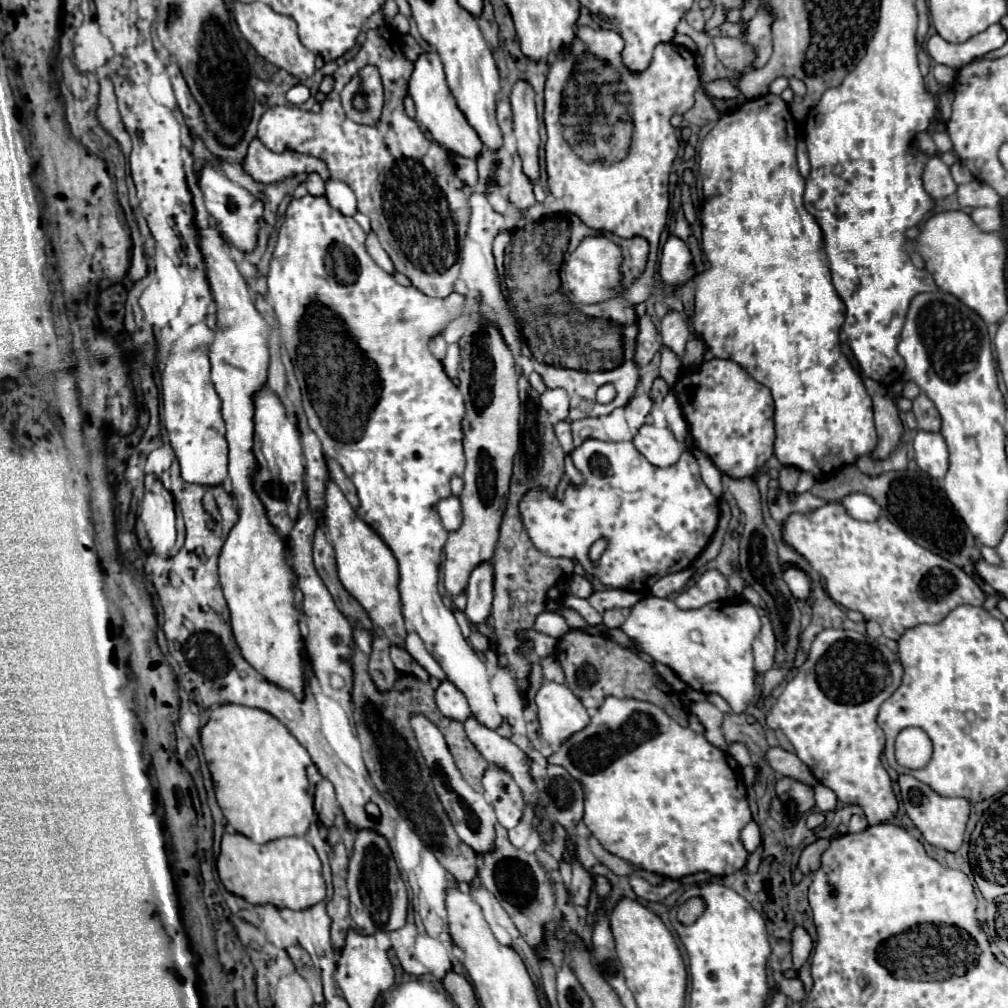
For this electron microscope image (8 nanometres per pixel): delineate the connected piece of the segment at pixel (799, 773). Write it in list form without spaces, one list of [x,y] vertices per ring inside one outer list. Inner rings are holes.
[[[782,747],[768,749],[768,763],[770,763],[770,767],[774,771],[778,771],[778,773],[782,773],[786,777],[794,777],[798,781],[816,785],[816,779],[812,777],[810,769],[806,765],[802,765],[802,769],[800,769],[800,759],[796,757],[796,753],[788,753]]]

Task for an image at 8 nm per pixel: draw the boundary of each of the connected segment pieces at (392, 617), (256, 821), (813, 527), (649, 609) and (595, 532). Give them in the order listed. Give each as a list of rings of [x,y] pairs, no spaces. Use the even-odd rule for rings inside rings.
[[[328,481],[326,485],[326,531],[328,539],[334,545],[336,563],[338,563],[338,575],[346,591],[364,607],[372,623],[384,631],[384,637],[390,641],[390,645],[404,647],[406,641],[406,625],[400,609],[400,573],[398,573],[398,561],[384,545],[378,533],[374,533],[350,507],[344,493],[338,489],[336,483]]]
[[[220,705],[210,711],[210,719],[200,731],[200,741],[212,773],[218,805],[238,833],[256,843],[268,843],[290,835],[302,837],[308,827],[317,822],[314,797],[306,793],[306,767],[310,765],[310,755],[274,715],[244,705]]]
[[[840,501],[826,503],[826,505],[822,505],[822,507],[818,507],[816,511],[810,511],[810,513],[792,513],[792,515],[788,515],[786,521],[784,521],[784,525],[782,525],[782,541],[784,541],[786,545],[790,545],[798,555],[802,555],[802,557],[812,565],[812,569],[814,569],[820,577],[826,579],[826,593],[828,593],[838,605],[842,605],[842,607],[846,607],[846,609],[860,611],[866,621],[876,621],[876,623],[882,627],[882,631],[884,631],[884,635],[886,635],[888,639],[900,639],[906,629],[912,629],[912,627],[922,625],[922,623],[940,623],[940,621],[942,621],[952,609],[956,609],[958,605],[982,605],[982,603],[984,603],[984,591],[982,591],[982,589],[976,585],[976,581],[974,581],[970,575],[966,575],[960,567],[956,567],[954,563],[946,561],[944,557],[940,557],[940,555],[936,555],[936,553],[924,549],[924,547],[918,545],[916,541],[912,541],[900,527],[896,527],[896,525],[894,525],[892,521],[888,521],[884,515],[882,515],[878,521],[872,521],[872,523],[868,523],[868,521],[858,521],[858,519],[850,517],[848,511],[846,511],[846,507],[844,507]]]
[[[644,597],[622,625],[622,631],[636,640],[640,649],[654,661],[670,667],[688,687],[700,693],[718,693],[732,707],[742,713],[754,699],[754,657],[752,641],[762,629],[756,605],[734,603],[734,615],[726,615],[716,603],[694,611],[674,609],[670,599]],[[656,615],[656,617],[654,617]]]
[[[586,439],[580,447],[572,451],[572,459],[574,467],[584,477],[584,483],[580,487],[570,483],[564,491],[564,499],[558,499],[554,493],[542,487],[532,487],[524,493],[520,501],[520,519],[526,527],[526,533],[530,535],[534,547],[544,555],[578,561],[588,577],[596,577],[606,587],[648,593],[652,583],[660,577],[690,567],[708,545],[716,529],[720,509],[718,499],[700,479],[698,463],[692,453],[684,451],[676,465],[660,469],[650,465],[630,441],[608,443],[598,439]],[[598,539],[606,539],[608,545],[600,557],[600,565],[594,565],[588,561],[588,549]]]

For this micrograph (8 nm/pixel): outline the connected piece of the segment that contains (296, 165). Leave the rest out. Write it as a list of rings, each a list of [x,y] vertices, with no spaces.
[[[252,139],[248,145],[248,153],[242,161],[242,169],[262,185],[276,185],[300,173],[318,173],[324,181],[328,181],[328,169],[324,161],[304,155],[292,149],[284,153],[274,153],[260,143],[260,139]]]

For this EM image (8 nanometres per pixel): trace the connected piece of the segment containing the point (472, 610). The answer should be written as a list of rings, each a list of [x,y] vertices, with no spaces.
[[[482,561],[470,575],[466,595],[468,605],[464,609],[466,617],[472,623],[482,623],[488,619],[492,609],[492,593],[494,593],[494,571],[490,561]]]

